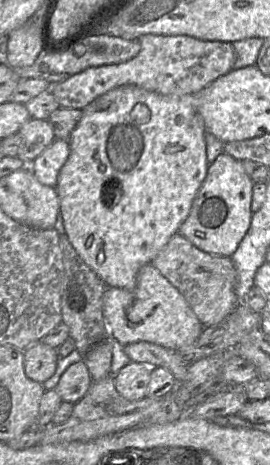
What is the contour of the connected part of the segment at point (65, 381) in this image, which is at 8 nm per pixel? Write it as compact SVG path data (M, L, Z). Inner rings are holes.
M84 361L69 366L54 389L62 401L75 404L88 392L93 380Z

